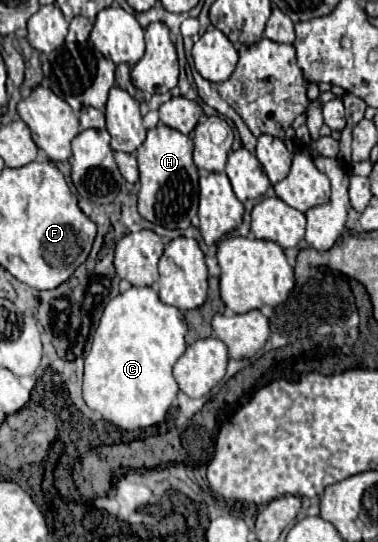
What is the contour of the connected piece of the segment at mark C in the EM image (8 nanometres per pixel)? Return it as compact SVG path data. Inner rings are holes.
M132 286L112 298L104 308L84 366L84 400L88 408L100 412L104 420L122 430L148 428L162 422L178 394L172 366L186 350L184 336L184 314L174 306L162 304L154 288Z

